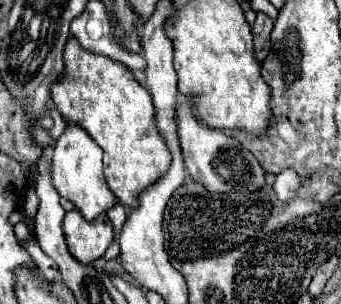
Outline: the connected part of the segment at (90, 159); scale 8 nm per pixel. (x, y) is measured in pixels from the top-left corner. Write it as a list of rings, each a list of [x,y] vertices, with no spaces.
[[[67,125],[63,135],[55,141],[53,151],[55,151],[53,163],[51,163],[53,185],[59,191],[59,195],[71,201],[87,221],[97,219],[101,213],[107,213],[113,205],[117,205],[117,197],[107,187],[107,181],[103,175],[103,163],[101,163],[103,151],[93,139],[89,139],[89,135],[81,127]]]

